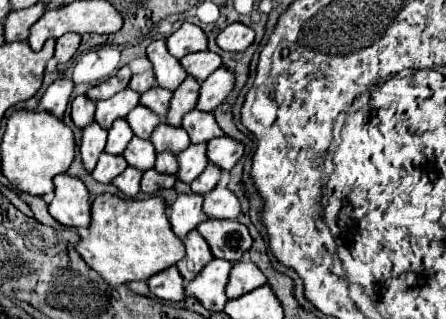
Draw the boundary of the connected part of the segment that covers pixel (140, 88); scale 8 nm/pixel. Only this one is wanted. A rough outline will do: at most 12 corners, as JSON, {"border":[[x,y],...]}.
{"border":[[153,72],[135,74],[129,88],[141,94],[155,84]]}

